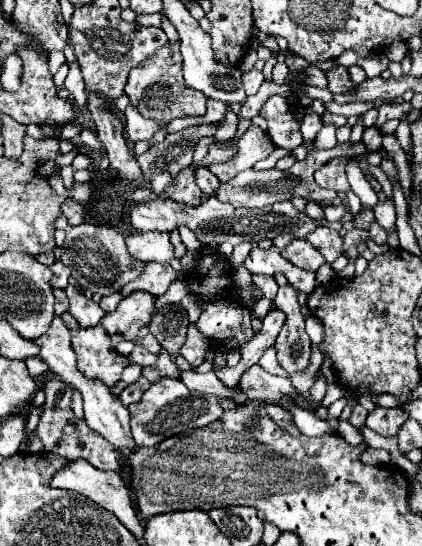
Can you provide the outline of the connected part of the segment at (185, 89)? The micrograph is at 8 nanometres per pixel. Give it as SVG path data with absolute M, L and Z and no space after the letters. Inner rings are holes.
M166 43L160 47L160 51L156 51L156 55L152 55L140 67L134 67L128 75L126 95L146 119L156 119L160 123L170 123L176 117L200 117L206 113L206 97L184 83L178 43Z

